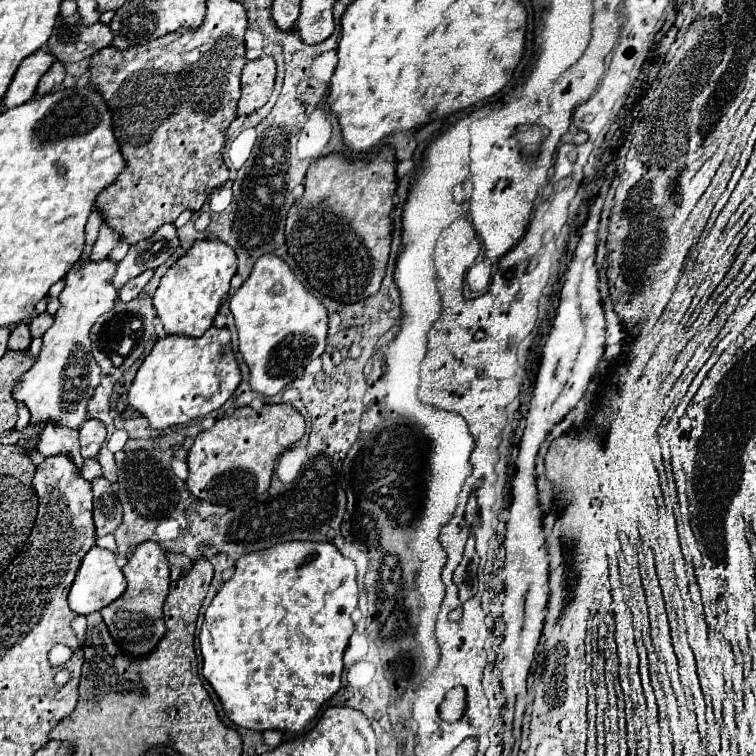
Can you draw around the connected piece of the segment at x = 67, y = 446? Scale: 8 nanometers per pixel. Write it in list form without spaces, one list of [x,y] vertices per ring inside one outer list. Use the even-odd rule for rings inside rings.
[[[47,423],[41,431],[41,439],[37,441],[37,451],[43,457],[49,455],[59,455],[59,453],[69,453],[73,455],[75,465],[81,469],[83,457],[79,455],[79,439],[77,439],[79,429],[69,429],[69,427],[57,427],[57,423]]]

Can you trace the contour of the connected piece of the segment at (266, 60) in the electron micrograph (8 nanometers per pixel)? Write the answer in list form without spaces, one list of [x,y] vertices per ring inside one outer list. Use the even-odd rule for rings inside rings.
[[[265,55],[255,61],[247,61],[241,77],[241,99],[237,105],[239,115],[249,115],[261,109],[271,97],[275,83],[275,61]]]

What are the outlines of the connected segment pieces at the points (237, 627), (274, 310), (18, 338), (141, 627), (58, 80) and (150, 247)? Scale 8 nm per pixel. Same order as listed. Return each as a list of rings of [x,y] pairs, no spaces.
[[[287,541],[287,543],[277,543],[269,549],[255,551],[243,555],[235,563],[235,573],[221,591],[213,597],[211,605],[205,611],[201,635],[199,635],[199,645],[201,645],[201,655],[203,655],[203,677],[211,683],[215,693],[219,695],[223,709],[227,717],[245,729],[253,731],[267,731],[267,729],[279,729],[279,731],[291,731],[291,733],[301,733],[307,723],[317,715],[321,705],[331,699],[339,687],[341,687],[341,673],[343,673],[343,651],[349,643],[349,637],[355,629],[351,621],[351,613],[357,609],[357,599],[359,599],[359,589],[357,589],[357,571],[355,563],[347,557],[343,557],[333,543],[315,543],[315,541]]]
[[[261,255],[249,279],[231,295],[229,309],[239,333],[239,351],[249,365],[253,391],[273,397],[283,391],[309,361],[325,351],[327,309],[293,275],[289,265],[275,255]]]
[[[25,323],[17,325],[9,337],[9,349],[13,351],[27,351],[31,343],[31,335],[29,335],[29,327]]]
[[[141,543],[141,547],[135,547],[133,555],[127,559],[127,565],[123,567],[123,575],[127,579],[127,589],[121,599],[115,599],[109,603],[109,607],[101,609],[103,621],[109,627],[109,633],[113,639],[119,643],[119,647],[135,657],[147,655],[149,651],[155,649],[159,643],[161,635],[165,633],[165,623],[163,623],[163,601],[167,597],[169,589],[169,563],[165,557],[165,551],[155,543]]]
[[[55,61],[55,63],[49,67],[49,71],[41,77],[39,87],[37,87],[37,93],[39,93],[39,95],[45,95],[45,93],[55,91],[55,87],[59,87],[59,85],[63,83],[63,79],[65,79],[65,67],[63,67],[63,63]]]
[[[173,223],[161,225],[149,239],[131,245],[125,259],[119,261],[117,265],[113,285],[121,289],[129,279],[137,277],[139,273],[147,269],[157,269],[161,263],[165,263],[171,257],[171,253],[177,247],[179,247],[179,237],[175,225]]]

